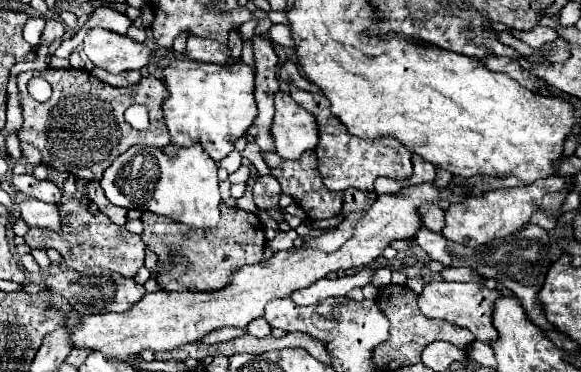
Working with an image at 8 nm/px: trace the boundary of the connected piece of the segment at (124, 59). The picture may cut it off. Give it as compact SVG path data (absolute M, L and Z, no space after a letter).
M91 29L85 35L83 51L97 67L109 73L143 69L151 57L151 49L145 43L107 29Z

